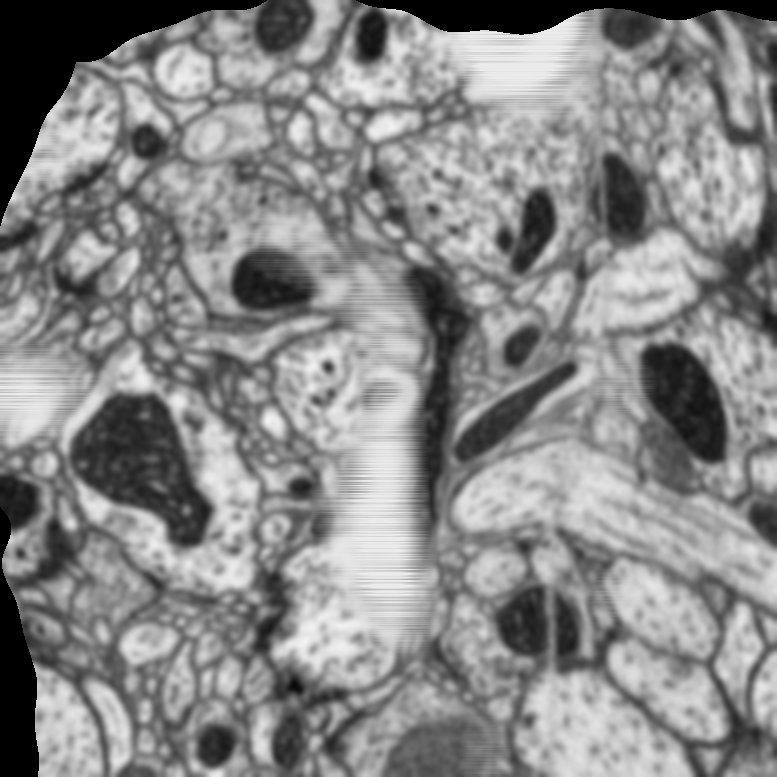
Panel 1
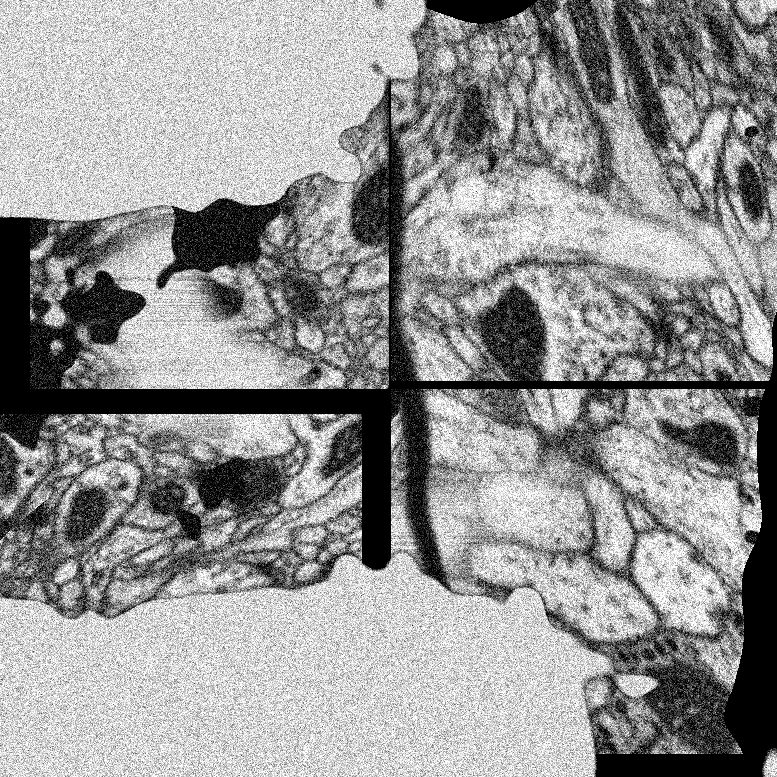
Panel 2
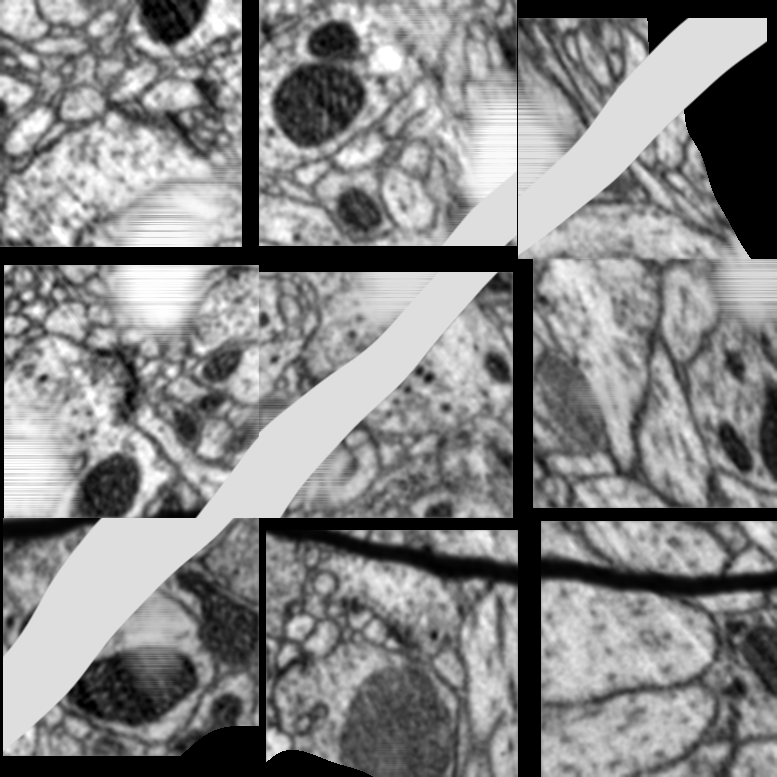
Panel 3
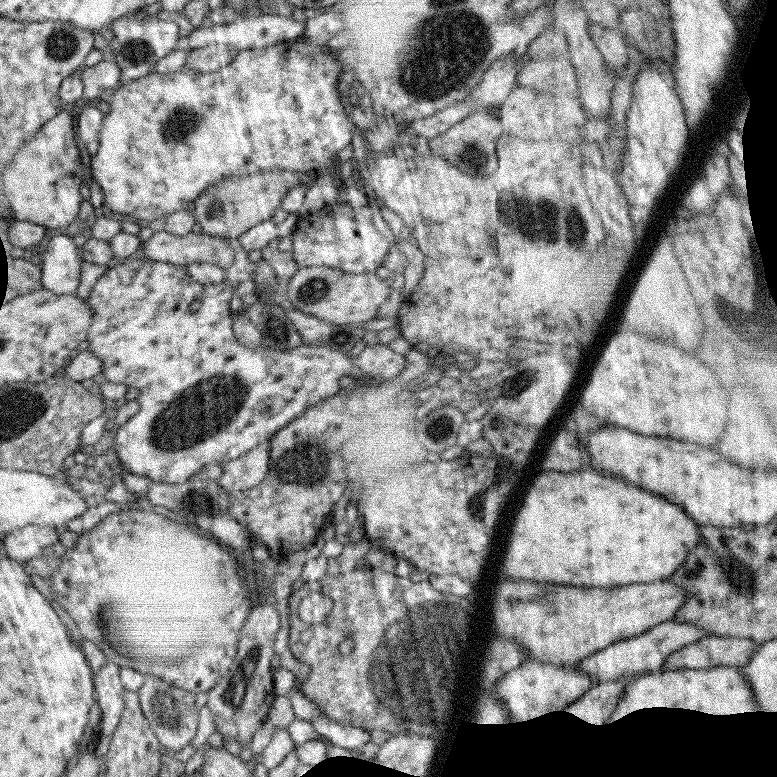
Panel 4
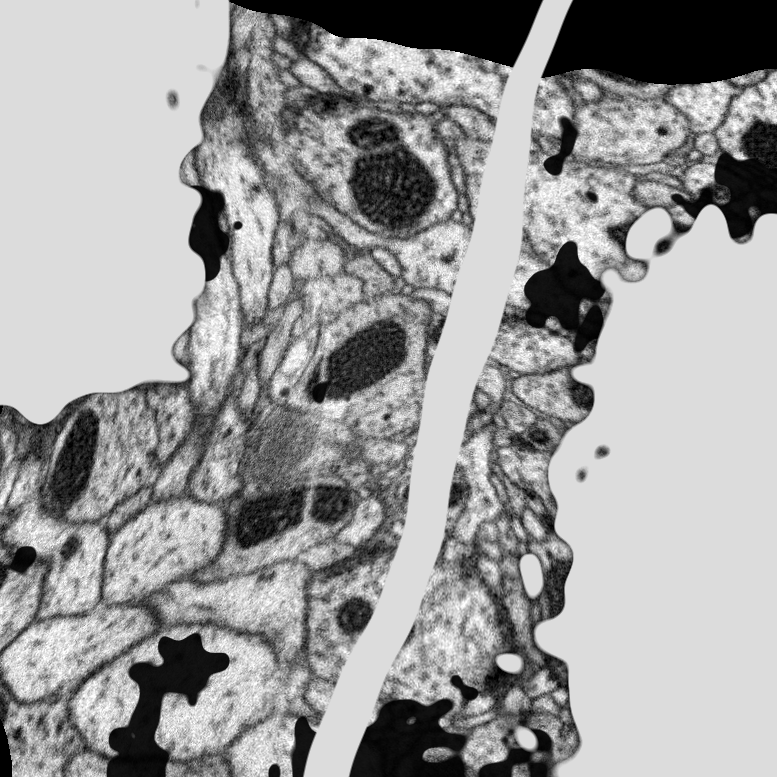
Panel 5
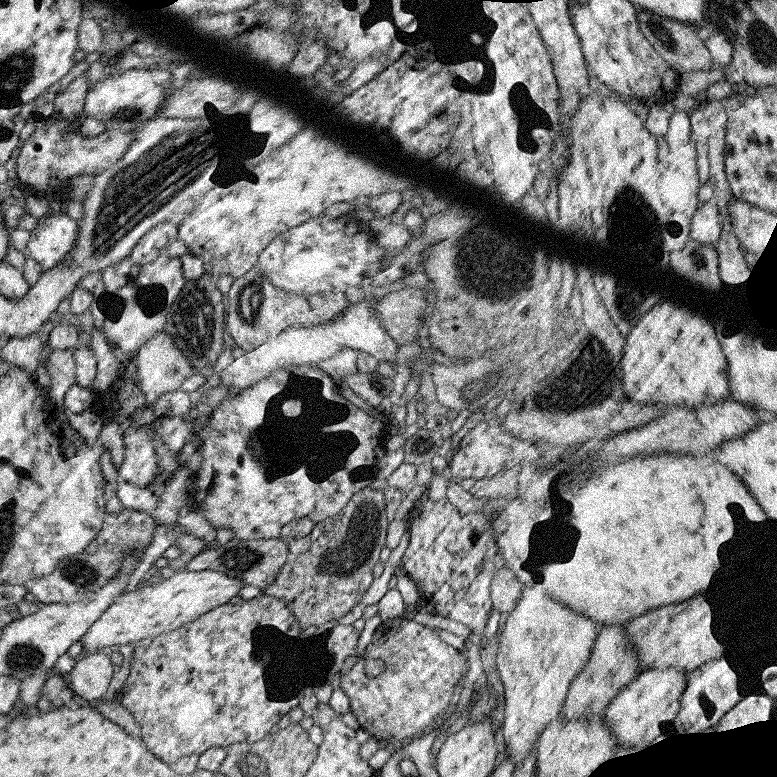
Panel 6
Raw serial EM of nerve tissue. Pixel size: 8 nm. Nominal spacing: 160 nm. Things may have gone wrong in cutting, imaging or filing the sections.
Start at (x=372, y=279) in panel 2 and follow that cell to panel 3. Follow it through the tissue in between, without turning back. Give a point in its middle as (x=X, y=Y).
(x=364, y=151)

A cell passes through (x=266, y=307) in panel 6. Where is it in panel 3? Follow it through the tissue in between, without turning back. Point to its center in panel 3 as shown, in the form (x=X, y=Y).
(x=255, y=372)

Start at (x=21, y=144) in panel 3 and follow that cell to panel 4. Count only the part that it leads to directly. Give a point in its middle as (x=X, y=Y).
(x=265, y=30)

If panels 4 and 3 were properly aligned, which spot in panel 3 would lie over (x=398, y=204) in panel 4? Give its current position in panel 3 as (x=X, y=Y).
(x=301, y=239)

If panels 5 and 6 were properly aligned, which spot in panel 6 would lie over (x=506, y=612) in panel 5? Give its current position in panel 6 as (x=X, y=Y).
(x=402, y=540)

